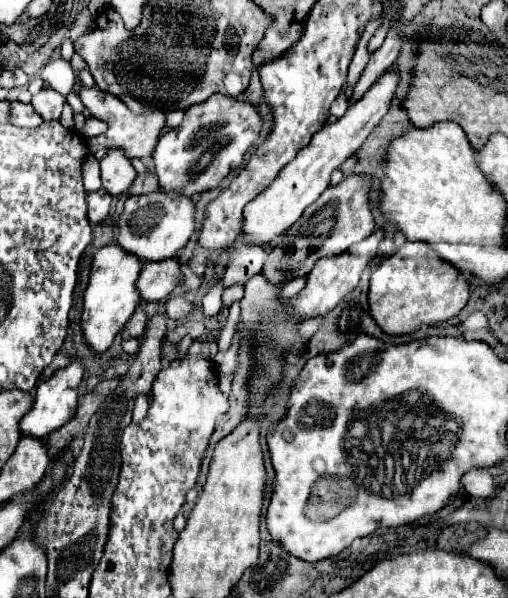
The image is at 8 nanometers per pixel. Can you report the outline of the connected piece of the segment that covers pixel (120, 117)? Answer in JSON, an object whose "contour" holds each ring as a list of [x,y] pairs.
{"contour":[[[81,86],[79,90],[79,98],[83,102],[83,106],[89,110],[89,114],[93,118],[99,118],[103,120],[109,128],[105,134],[92,137],[87,140],[87,145],[99,145],[102,148],[119,148],[123,150],[123,154],[127,154],[129,158],[145,158],[153,154],[155,150],[155,144],[159,140],[159,134],[165,126],[165,112],[161,110],[153,110],[151,114],[133,114],[117,96],[111,96],[107,92],[101,92],[99,88],[87,88],[87,86]]]}

